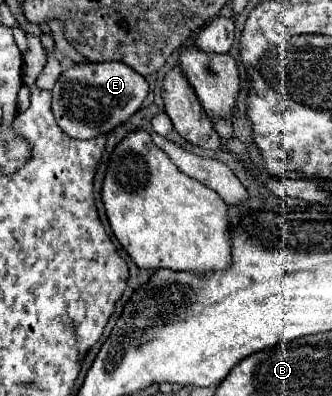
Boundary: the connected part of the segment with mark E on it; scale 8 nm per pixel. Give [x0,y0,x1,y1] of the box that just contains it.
[53,63,149,139]

